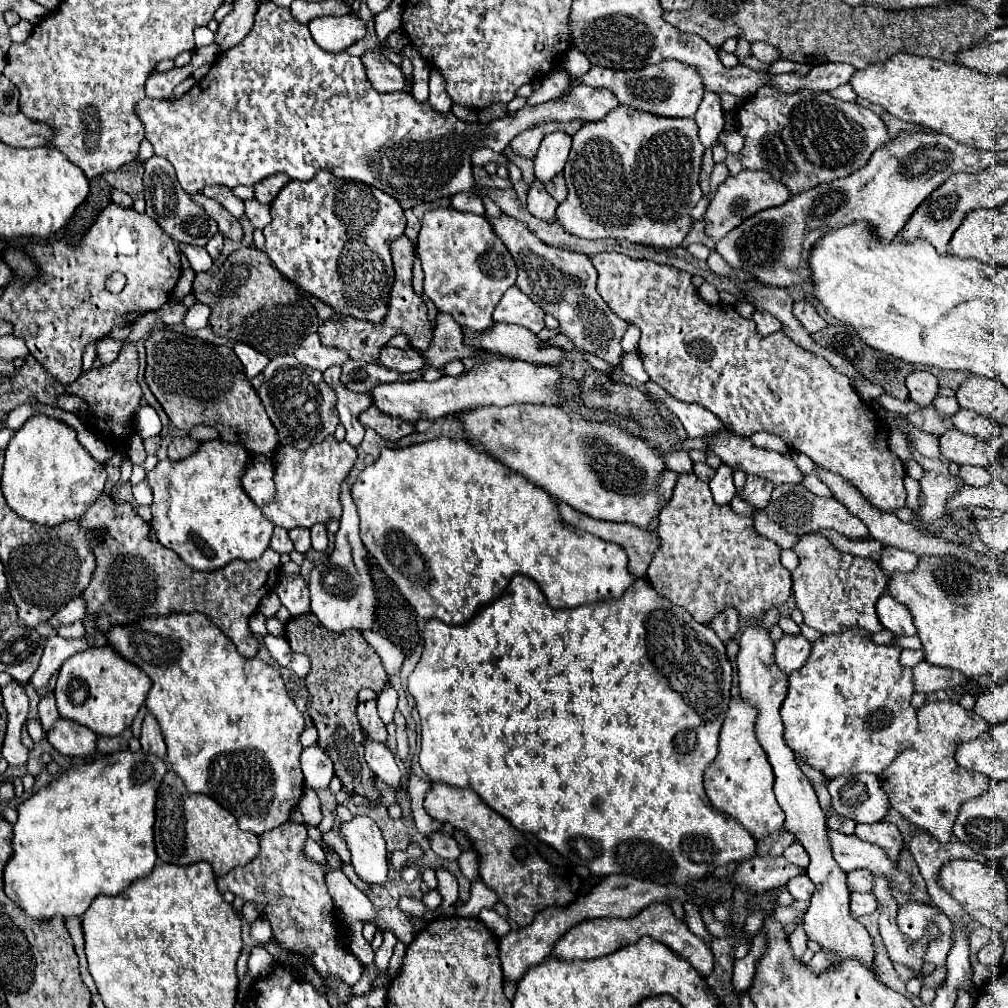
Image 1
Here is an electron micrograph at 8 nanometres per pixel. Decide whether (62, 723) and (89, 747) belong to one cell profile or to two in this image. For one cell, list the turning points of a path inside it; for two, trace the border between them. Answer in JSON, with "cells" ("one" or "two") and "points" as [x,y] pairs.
{"cells":"one","points":[[83,751]]}

